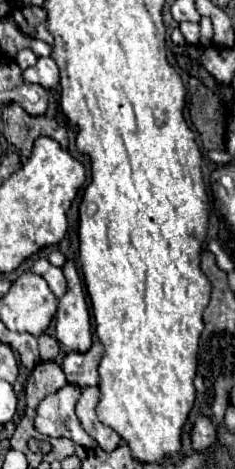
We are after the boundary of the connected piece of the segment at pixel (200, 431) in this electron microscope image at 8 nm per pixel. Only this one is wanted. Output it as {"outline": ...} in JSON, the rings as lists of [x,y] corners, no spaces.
{"outline":[[[200,415],[194,421],[192,431],[190,431],[190,441],[192,441],[192,449],[196,451],[204,451],[216,443],[216,429],[208,417]]]}

